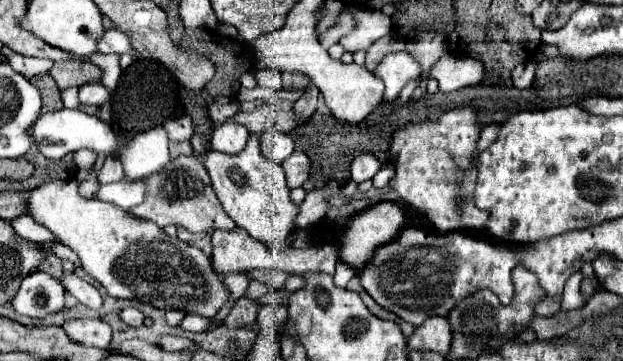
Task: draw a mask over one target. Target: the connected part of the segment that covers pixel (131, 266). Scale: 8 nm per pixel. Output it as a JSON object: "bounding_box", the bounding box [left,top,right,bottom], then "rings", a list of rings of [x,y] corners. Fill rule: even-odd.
{"bounding_box":[28,180,230,318],"rings":[[[58,180],[38,186],[30,192],[28,214],[44,224],[62,244],[70,246],[82,260],[82,268],[98,280],[106,292],[114,298],[138,300],[142,304],[150,304],[162,310],[180,310],[184,314],[198,314],[206,318],[214,318],[230,300],[230,292],[224,286],[224,276],[214,270],[212,258],[206,256],[200,248],[182,242],[180,238],[168,236],[160,226],[148,222],[144,218],[136,218],[134,214],[102,202],[102,200],[84,200],[78,196],[76,180]]]}

